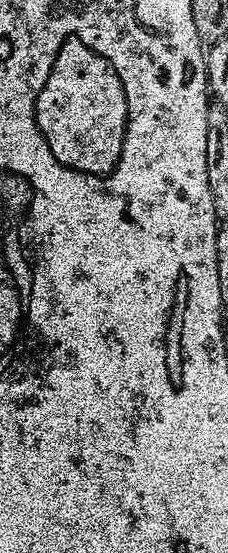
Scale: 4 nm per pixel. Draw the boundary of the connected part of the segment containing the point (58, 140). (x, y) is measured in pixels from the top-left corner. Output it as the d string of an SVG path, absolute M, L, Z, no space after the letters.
M75 35L66 37L60 45L59 53L52 64L47 82L40 89L34 105L34 117L51 153L56 161L68 169L79 173L108 176L118 163L125 142L126 131L126 91L118 73L105 57L91 51L82 40Z

